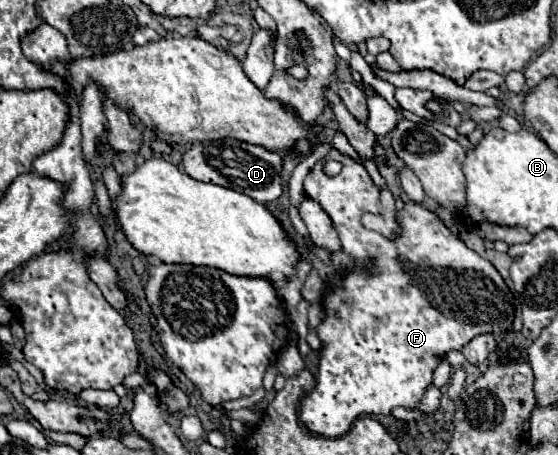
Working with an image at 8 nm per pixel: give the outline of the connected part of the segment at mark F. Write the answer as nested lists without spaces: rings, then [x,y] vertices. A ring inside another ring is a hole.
[[[332,148],[322,160],[314,164],[304,180],[306,196],[320,202],[326,214],[332,218],[334,228],[340,234],[342,248],[352,258],[370,262],[374,260],[372,272],[352,270],[340,278],[338,284],[330,284],[324,296],[326,318],[318,326],[318,336],[322,340],[320,368],[316,386],[300,402],[300,422],[302,426],[326,438],[344,436],[352,422],[362,414],[390,414],[392,408],[416,406],[428,384],[432,384],[432,372],[442,362],[448,350],[460,350],[474,336],[490,332],[506,332],[514,322],[514,296],[500,272],[474,250],[470,250],[458,236],[454,236],[444,222],[422,204],[408,202],[402,212],[398,212],[398,232],[396,240],[388,240],[382,234],[362,226],[360,216],[364,212],[380,214],[380,190],[374,186],[366,168],[354,162],[350,156],[342,156]],[[328,160],[342,162],[342,172],[328,176],[324,164]]]

